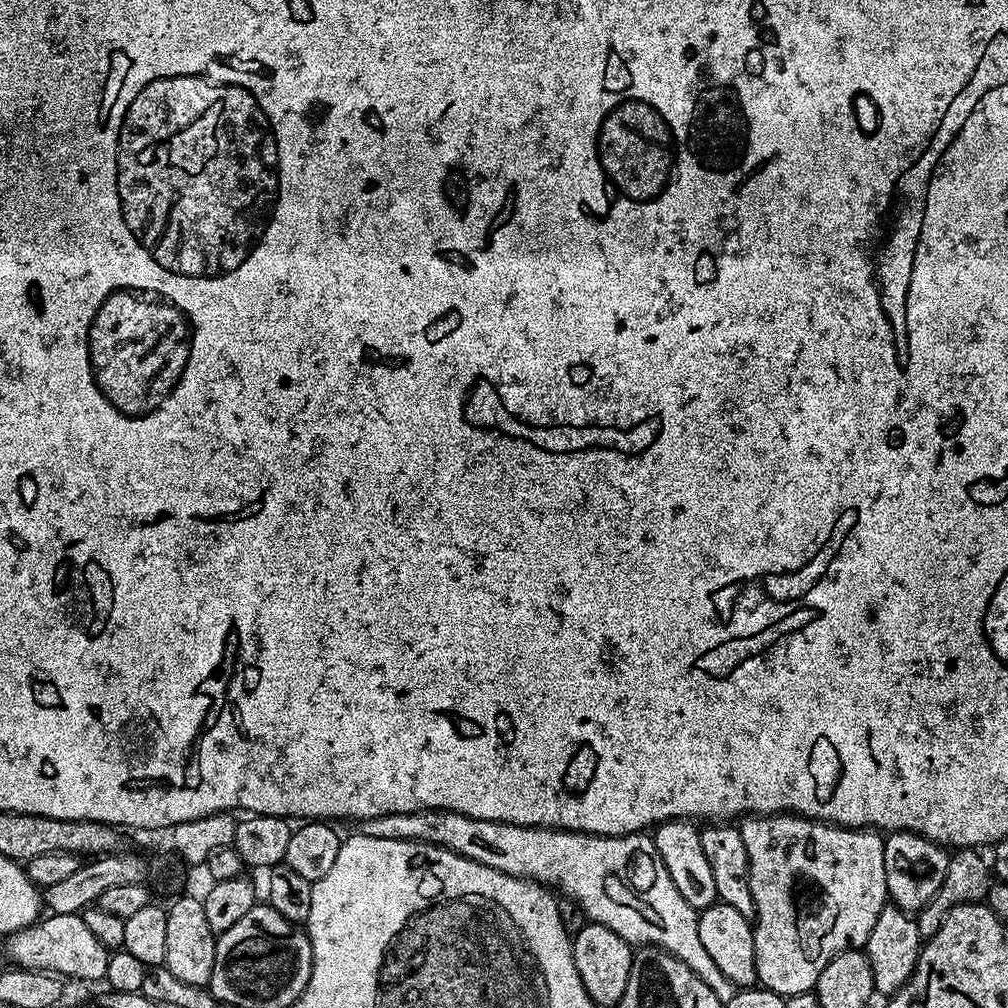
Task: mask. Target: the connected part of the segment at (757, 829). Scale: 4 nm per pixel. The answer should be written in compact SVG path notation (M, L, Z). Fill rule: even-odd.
M753 814L743 823L739 825L740 837L746 845L750 894L756 907L752 933L757 981L785 998L813 991L818 974L835 956L867 945L878 914L889 903L884 836L876 830L842 828L795 814Z

